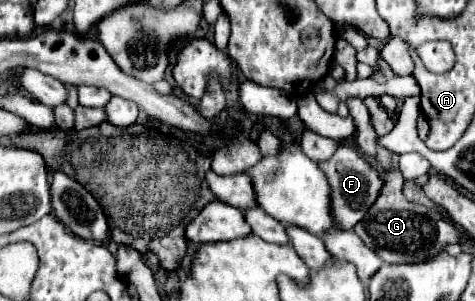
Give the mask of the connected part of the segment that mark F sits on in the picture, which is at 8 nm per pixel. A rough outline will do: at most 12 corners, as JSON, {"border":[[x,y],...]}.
{"border":[[339,147],[319,167],[335,217],[355,227],[381,193],[377,167]]}

